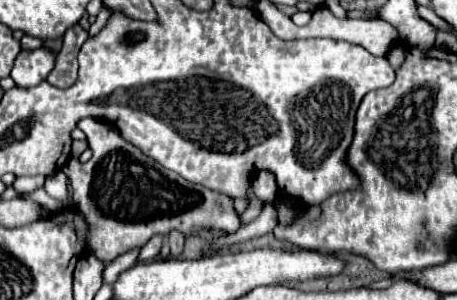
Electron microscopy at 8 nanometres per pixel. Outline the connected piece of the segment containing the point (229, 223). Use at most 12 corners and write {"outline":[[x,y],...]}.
{"outline":[[80,119],[66,163],[104,265],[154,235],[240,227],[230,197],[188,183]]}

